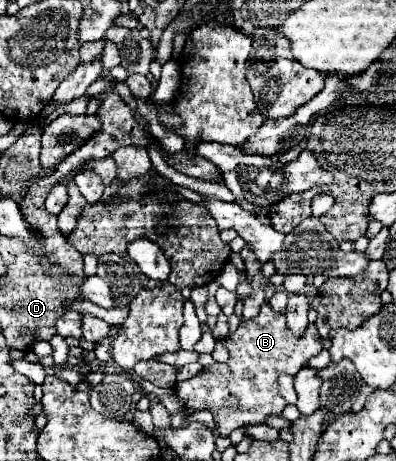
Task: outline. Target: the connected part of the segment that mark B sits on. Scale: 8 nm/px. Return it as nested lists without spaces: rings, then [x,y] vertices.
[[[264,302],[254,320],[242,322],[234,334],[226,336],[226,348],[230,358],[224,364],[212,364],[198,376],[174,386],[178,400],[186,408],[210,410],[214,414],[218,436],[230,436],[230,432],[236,428],[264,424],[270,416],[280,416],[286,400],[278,392],[278,376],[284,372],[296,374],[322,350],[322,342],[318,340],[318,330],[314,324],[308,326],[302,338],[292,336],[286,326],[286,316],[274,312],[270,304]]]

